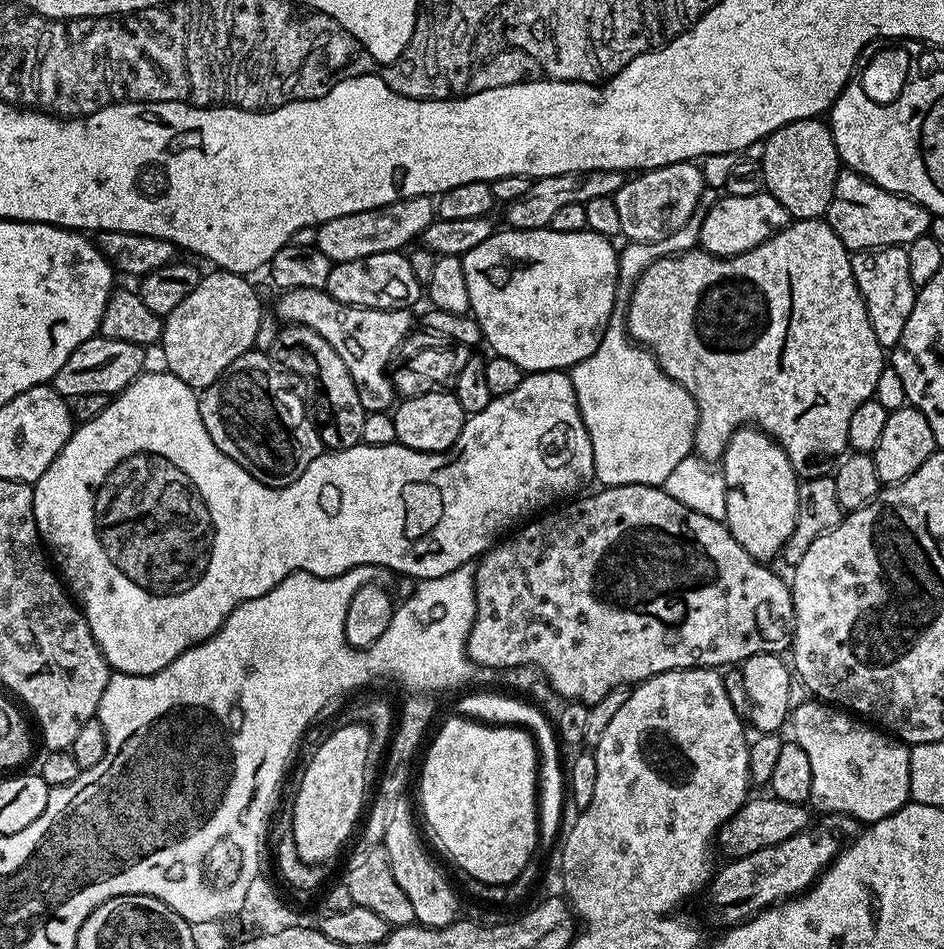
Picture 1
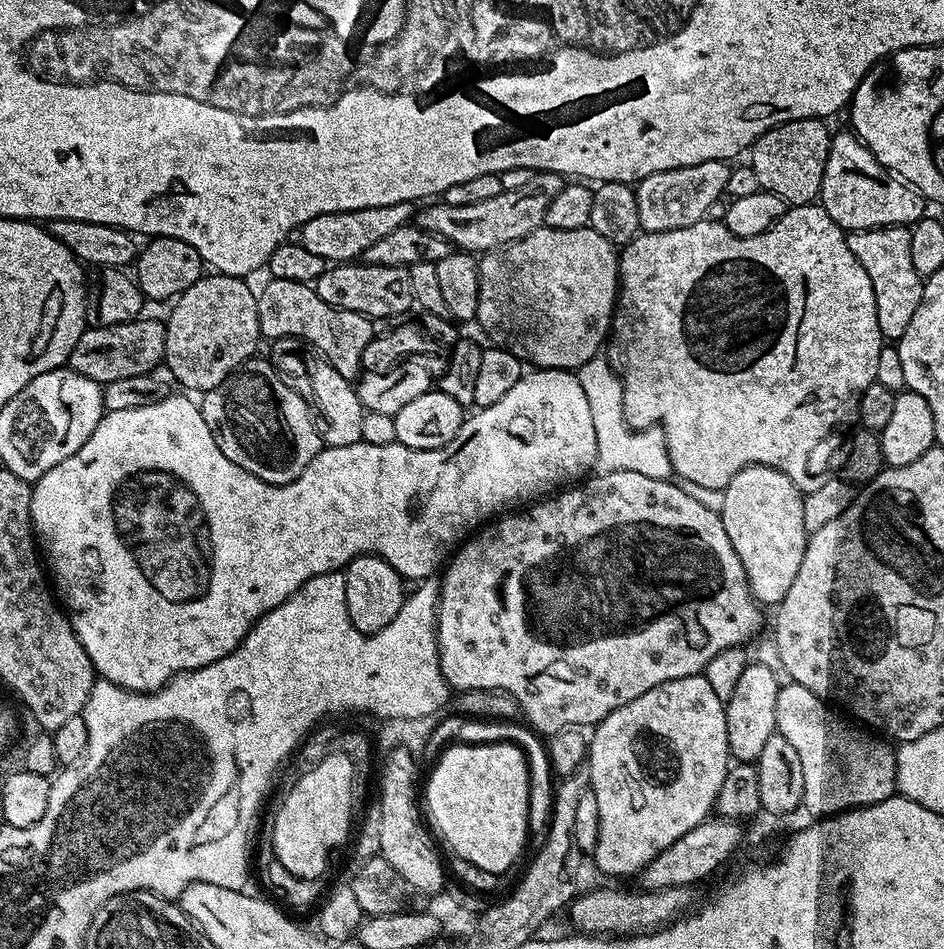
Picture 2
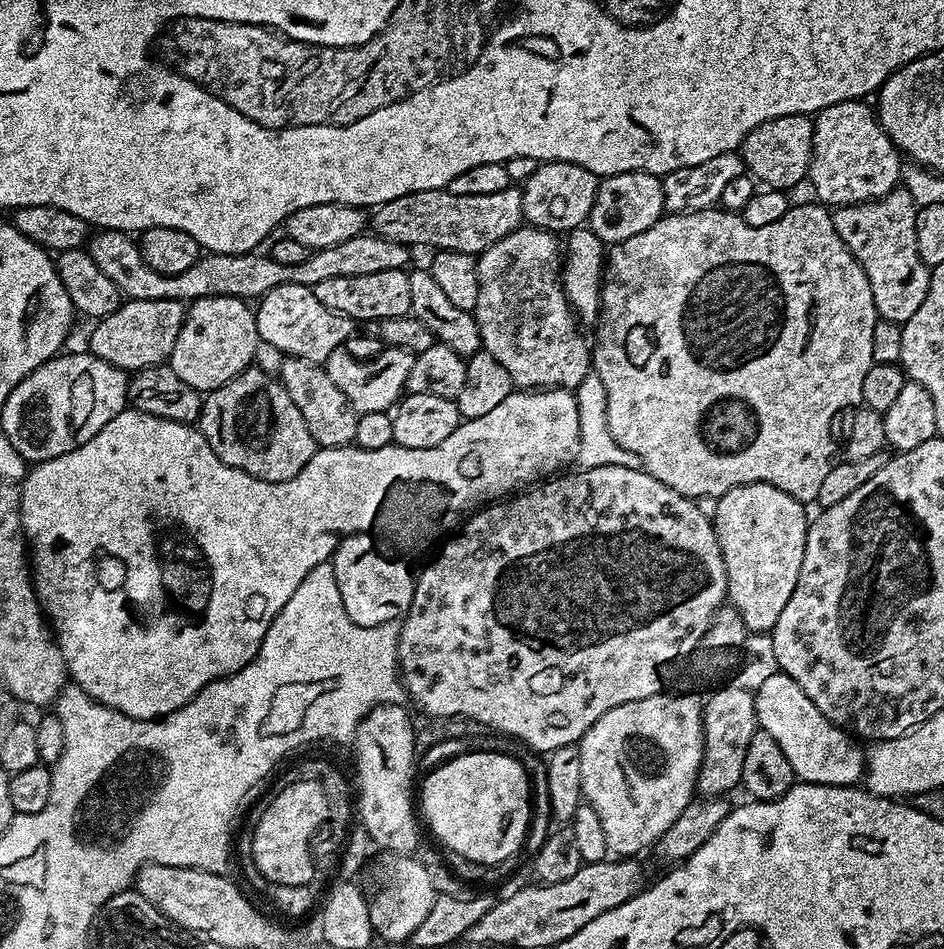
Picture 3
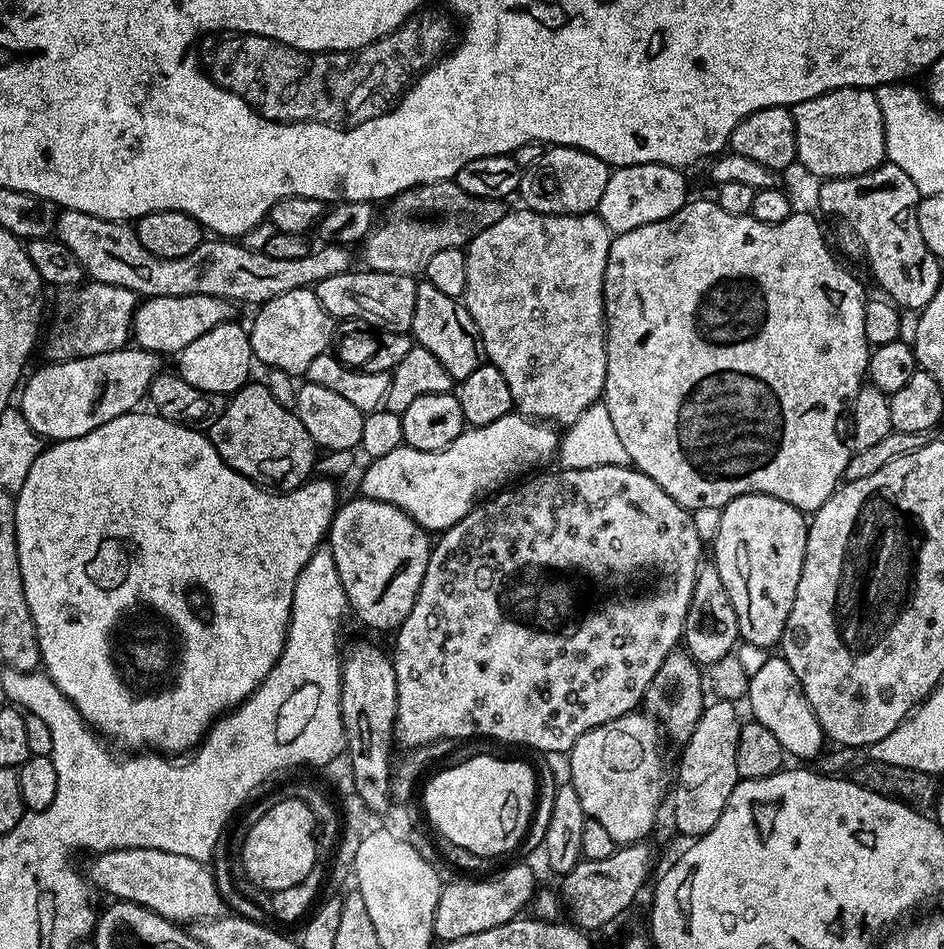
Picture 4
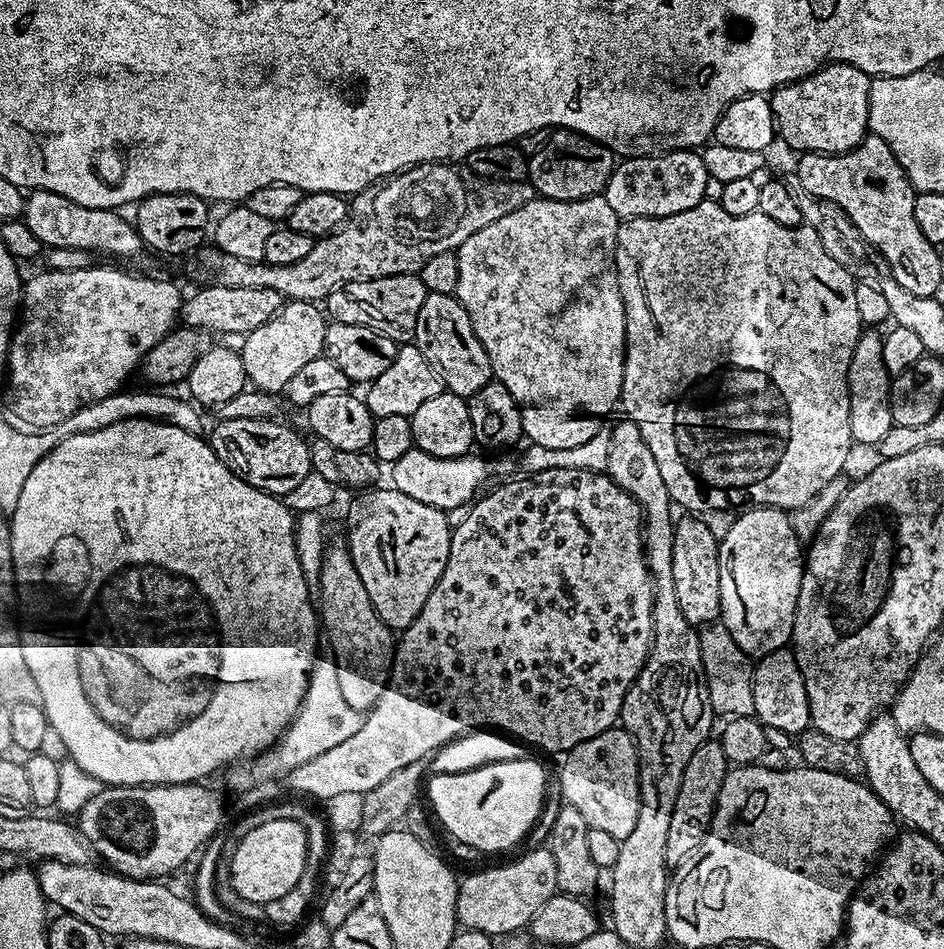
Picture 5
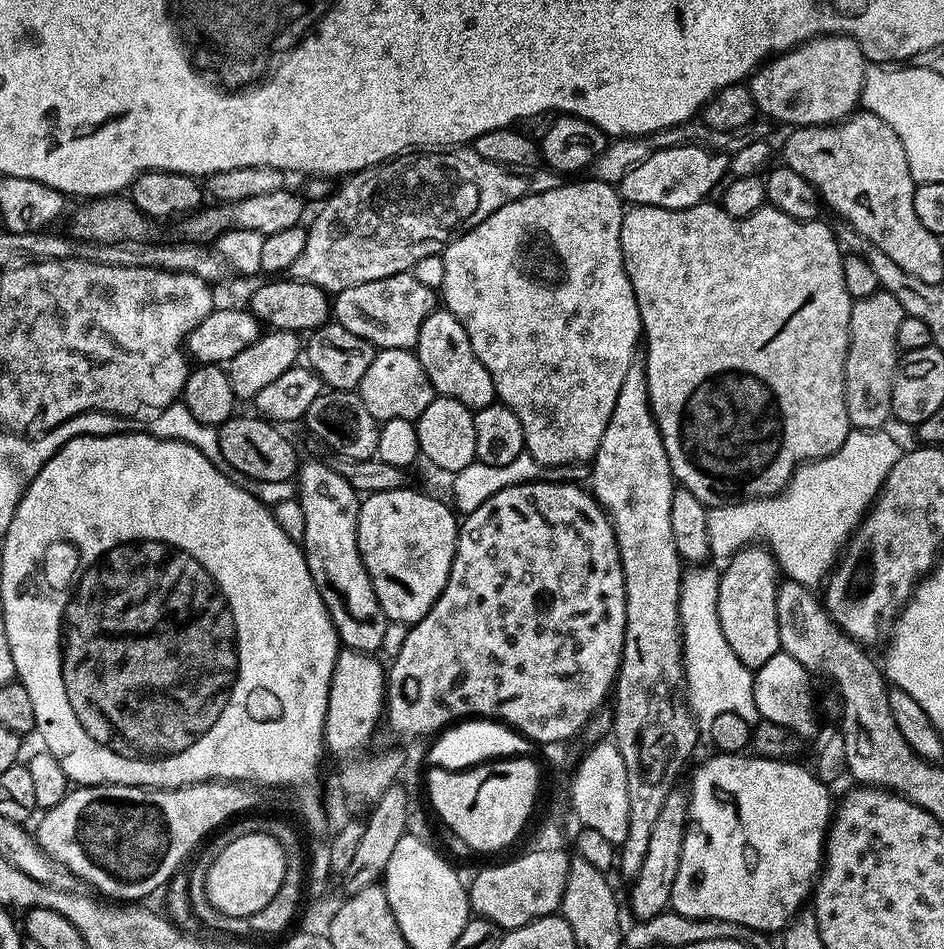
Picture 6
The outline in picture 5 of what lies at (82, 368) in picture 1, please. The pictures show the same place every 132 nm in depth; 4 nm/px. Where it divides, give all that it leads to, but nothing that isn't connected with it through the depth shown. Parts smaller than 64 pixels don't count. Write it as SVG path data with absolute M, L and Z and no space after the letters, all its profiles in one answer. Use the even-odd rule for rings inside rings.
M208 284L197 287L192 297L183 301L179 319L185 328L200 328L203 332L240 332L247 334L267 320L280 315L286 300L277 290L255 289L247 286L220 286Z

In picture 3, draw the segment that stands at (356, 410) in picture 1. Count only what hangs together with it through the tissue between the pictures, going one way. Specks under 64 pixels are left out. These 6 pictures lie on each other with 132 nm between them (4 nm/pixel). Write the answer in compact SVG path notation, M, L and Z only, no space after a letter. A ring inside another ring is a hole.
M284 356L281 359L278 379L280 385L290 394L290 402L298 406L302 418L306 418L306 426L310 426L310 434L320 448L347 448L356 439L358 430L358 413L354 406L334 386L330 374L326 374L323 366L311 364L308 360L300 360L297 356Z

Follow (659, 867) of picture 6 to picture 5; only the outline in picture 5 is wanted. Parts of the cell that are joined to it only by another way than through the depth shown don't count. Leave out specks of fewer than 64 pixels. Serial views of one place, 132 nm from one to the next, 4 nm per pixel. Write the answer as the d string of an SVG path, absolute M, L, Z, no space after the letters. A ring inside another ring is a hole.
M716 738L705 740L702 746L698 746L698 750L694 750L690 762L686 762L682 786L678 790L678 802L674 802L674 814L670 814L670 831L666 833L666 862L669 869L676 869L698 850L698 846L702 846L708 828L712 825L712 813L716 811L720 787L729 771L728 759Z

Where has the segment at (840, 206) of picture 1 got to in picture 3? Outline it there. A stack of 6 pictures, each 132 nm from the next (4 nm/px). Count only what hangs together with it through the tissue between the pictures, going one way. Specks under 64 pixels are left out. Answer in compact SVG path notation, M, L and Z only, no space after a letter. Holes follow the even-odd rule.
M863 99L838 102L834 106L826 106L815 113L814 142L812 143L812 161L808 167L807 179L812 180L812 188L816 191L815 199L825 206L841 204L861 204L867 200L877 200L890 194L902 180L902 156L888 136L888 132L880 125L879 115Z

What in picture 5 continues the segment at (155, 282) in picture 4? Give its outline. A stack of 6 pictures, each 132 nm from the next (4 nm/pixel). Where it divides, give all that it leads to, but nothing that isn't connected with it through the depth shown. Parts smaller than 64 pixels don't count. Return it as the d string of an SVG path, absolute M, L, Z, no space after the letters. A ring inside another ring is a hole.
M37 188L27 193L24 201L22 219L34 238L42 246L49 249L58 247L74 247L101 256L117 256L120 260L132 260L135 256L145 255L146 249L136 233L135 223L128 220L119 211L110 208L87 208L78 206L70 198L62 194L54 194L45 188Z

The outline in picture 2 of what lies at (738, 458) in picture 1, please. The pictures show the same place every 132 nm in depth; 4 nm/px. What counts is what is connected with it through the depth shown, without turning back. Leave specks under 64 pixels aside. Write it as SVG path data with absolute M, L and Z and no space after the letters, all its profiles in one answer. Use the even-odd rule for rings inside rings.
M751 464L734 474L727 488L723 489L725 505L719 514L726 526L726 538L742 562L752 598L761 606L775 606L786 598L786 590L798 575L798 566L806 554L809 532L804 528L801 489L786 474L770 466Z

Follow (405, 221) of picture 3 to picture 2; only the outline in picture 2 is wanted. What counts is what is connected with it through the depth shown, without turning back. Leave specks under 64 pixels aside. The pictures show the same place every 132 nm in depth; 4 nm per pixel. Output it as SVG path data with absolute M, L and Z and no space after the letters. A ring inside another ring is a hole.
M533 171L530 182L518 186L518 190L504 190L486 202L473 202L471 206L450 206L443 202L425 203L425 208L415 213L414 222L422 230L446 238L453 249L461 252L494 252L526 238L526 234L542 227L546 206L554 200L558 190L564 188L565 183L565 177L558 172Z

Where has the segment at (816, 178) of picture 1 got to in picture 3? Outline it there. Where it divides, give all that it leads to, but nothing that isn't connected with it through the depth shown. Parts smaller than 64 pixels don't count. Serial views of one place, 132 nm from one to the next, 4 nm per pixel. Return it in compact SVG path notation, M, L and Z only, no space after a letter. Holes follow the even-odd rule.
M786 114L770 118L750 134L746 134L738 152L744 158L744 167L761 185L772 190L789 190L795 184L805 183L808 167L812 161L814 142L813 117L808 114Z

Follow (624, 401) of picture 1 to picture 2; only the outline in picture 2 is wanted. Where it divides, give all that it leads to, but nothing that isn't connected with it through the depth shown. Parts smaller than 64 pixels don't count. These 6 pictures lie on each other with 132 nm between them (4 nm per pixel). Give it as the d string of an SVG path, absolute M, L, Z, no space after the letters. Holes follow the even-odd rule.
M597 354L590 362L586 362L578 370L582 390L586 390L586 402L590 402L590 414L594 414L594 434L598 438L598 454L596 463L600 472L617 472L630 470L634 474L646 474L646 478L667 480L673 475L672 463L668 457L668 447L664 441L664 434L659 427L642 428L633 430L624 421L624 399L622 386L616 371L611 368L603 355Z

